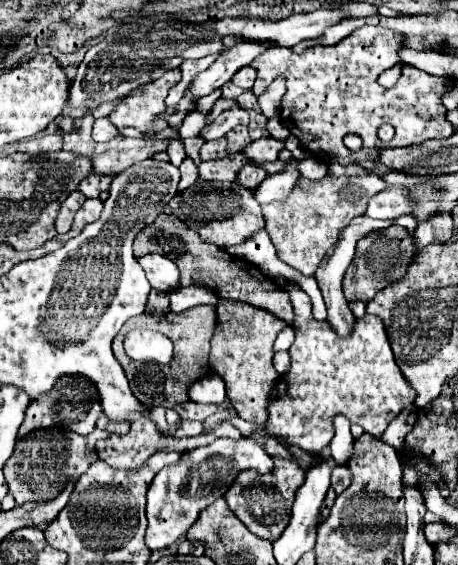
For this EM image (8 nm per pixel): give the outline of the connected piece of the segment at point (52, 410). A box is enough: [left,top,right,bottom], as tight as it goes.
[18,376,102,440]

